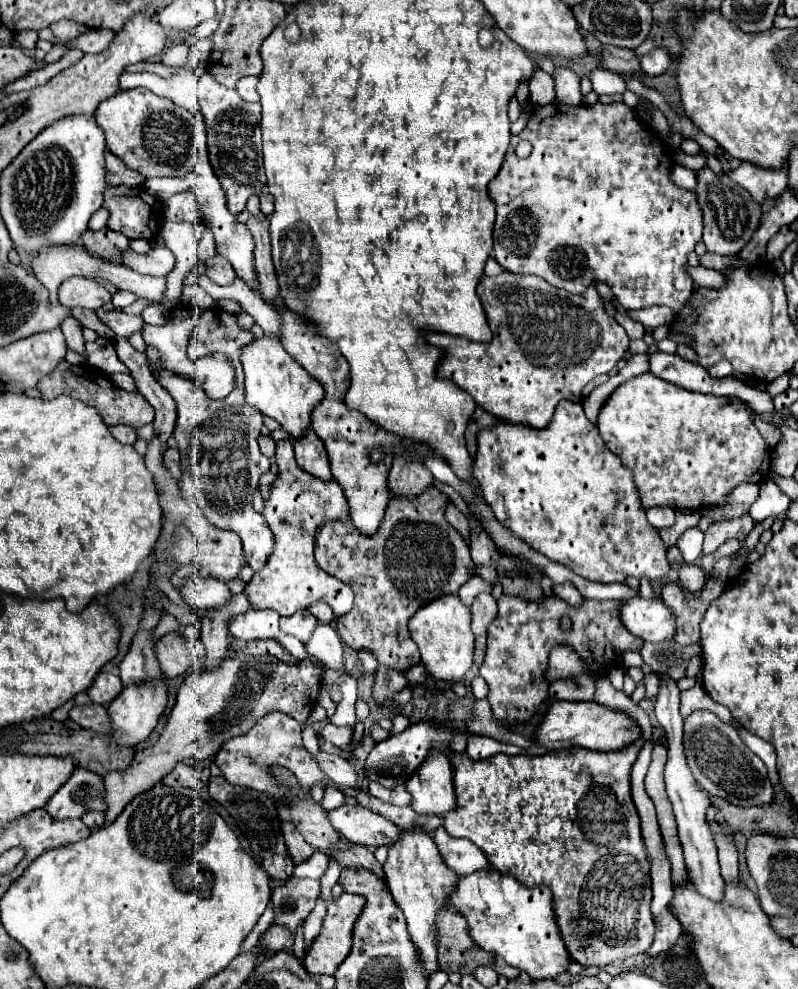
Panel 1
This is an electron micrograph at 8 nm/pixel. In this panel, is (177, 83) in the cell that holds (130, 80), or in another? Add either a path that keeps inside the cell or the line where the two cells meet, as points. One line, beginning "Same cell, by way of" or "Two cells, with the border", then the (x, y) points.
Same cell, by way of (153, 83)

